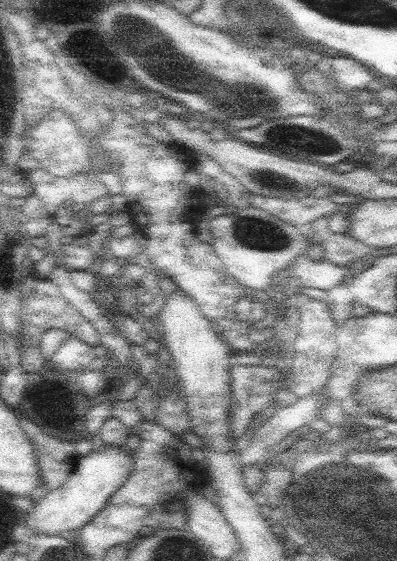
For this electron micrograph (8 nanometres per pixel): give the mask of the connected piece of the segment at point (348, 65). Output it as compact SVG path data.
M335 58L331 64L333 66L331 66L330 73L334 75L338 86L341 86L339 90L351 92L351 90L367 89L369 82L373 80L370 67L353 58Z

